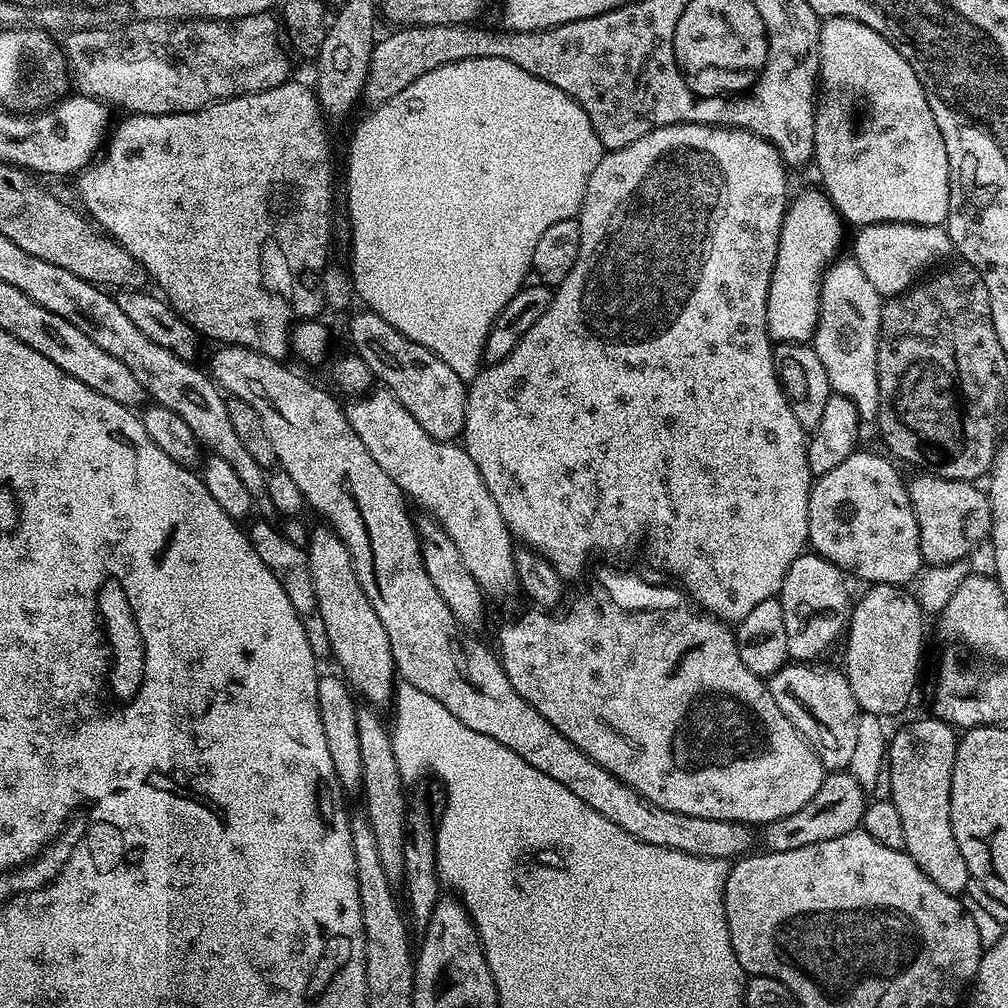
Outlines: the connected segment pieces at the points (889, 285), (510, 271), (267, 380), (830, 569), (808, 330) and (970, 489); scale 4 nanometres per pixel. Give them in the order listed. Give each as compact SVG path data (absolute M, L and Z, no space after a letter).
M865 224L857 232L860 233L856 236L855 262L862 266L862 274L874 282L874 290L878 290L882 298L907 292L925 275L923 272L931 264L954 252L947 227L939 224Z
M470 58L438 66L438 70L422 74L422 78L410 82L406 90L394 94L394 98L385 104L375 105L371 111L357 126L352 145L348 148L348 224L352 227L350 275L355 295L364 299L363 307L367 311L377 312L390 322L390 326L394 326L394 330L418 342L418 346L426 346L426 350L438 354L438 358L442 358L458 378L471 382L480 373L484 343L492 323L498 318L502 306L506 306L506 302L510 302L510 298L514 298L529 279L538 238L542 238L544 231L554 226L554 222L579 217L590 174L594 174L594 166L598 166L606 149L586 110L582 110L578 102L558 90L558 86L550 86L550 82L534 78L534 74L526 74L522 66L514 66L514 62L502 58Z
M225 344L217 349L212 356L212 368L210 367L212 379L229 397L241 399L254 408L255 413L262 418L262 425L265 426L266 435L274 448L277 465L294 478L295 485L304 495L305 505L309 509L313 508L318 515L325 516L329 520L325 521L332 531L339 534L346 550L350 550L358 582L362 590L366 590L366 598L370 598L370 606L374 606L378 618L382 618L382 626L386 626L396 671L403 683L422 690L424 694L430 694L430 698L438 698L438 702L442 702L442 706L446 706L446 710L450 710L450 714L454 714L454 718L458 718L462 726L470 726L470 730L478 730L478 734L486 734L486 738L502 742L502 746L506 746L506 750L514 750L514 754L518 754L522 762L530 762L534 770L542 770L546 778L554 778L554 782L562 782L566 790L578 794L578 798L582 798L582 802L586 802L590 810L598 810L602 818L610 818L614 826L622 826L626 834L650 846L666 846L670 850L682 850L682 854L694 854L707 860L718 858L729 862L749 855L757 847L757 837L756 840L752 837L753 829L749 825L742 824L739 820L694 818L694 814L678 814L678 810L666 810L666 806L650 802L650 798L638 794L638 790L626 786L621 780L614 778L614 774L610 774L605 768L598 766L598 762L594 762L582 750L578 750L578 746L574 746L570 738L566 738L553 724L546 722L546 718L542 718L542 714L538 714L538 710L534 710L534 706L526 702L526 698L522 698L522 694L518 694L514 686L510 686L510 678L506 678L499 655L493 649L491 652L476 634L456 622L454 614L450 612L450 606L442 602L442 594L434 590L434 582L426 580L424 586L416 582L416 586L420 588L412 586L412 600L404 600L402 610L382 608L372 574L370 548L374 546L370 528L358 504L354 484L350 484L346 476L346 464L354 460L352 452L364 452L366 456L366 446L362 446L362 438L354 434L342 404L339 404L326 389L311 384L306 377L299 376L292 368L287 368L287 363L249 348L240 348L237 344Z
M802 554L786 570L778 599L782 618L786 618L786 646L788 655L796 662L812 662L836 639L841 639L850 619L850 599L844 585L845 573L835 568L829 560L815 554Z
M823 191L804 192L793 199L784 213L776 265L772 271L772 281L768 291L768 334L773 341L781 344L807 344L816 335L816 323L820 317L820 282L825 271L841 255L840 243L844 240L845 221L841 220L839 212Z
M935 474L916 475L920 476L907 481L908 497L918 522L924 564L933 566L967 561L968 555L992 535L992 507L987 491L967 480L948 480Z

